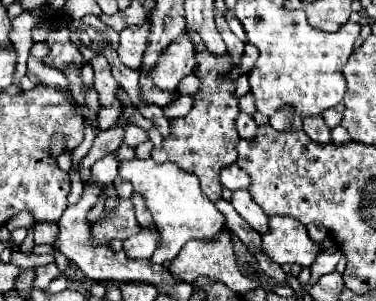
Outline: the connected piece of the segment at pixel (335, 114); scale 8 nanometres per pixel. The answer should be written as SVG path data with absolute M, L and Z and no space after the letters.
M341 104L335 106L335 108L329 108L327 112L323 112L323 120L327 122L329 128L335 128L341 122L341 118L343 118L343 106Z

